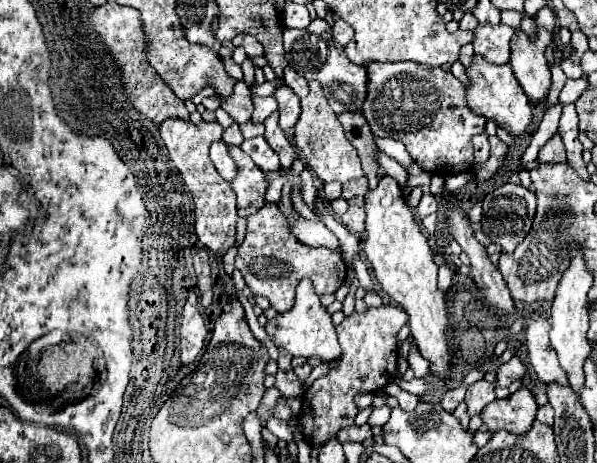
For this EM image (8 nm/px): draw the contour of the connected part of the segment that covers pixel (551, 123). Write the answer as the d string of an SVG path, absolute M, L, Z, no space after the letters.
M555 105L555 107L549 107L547 111L545 111L545 117L543 117L543 121L541 121L541 125L539 125L539 129L537 129L537 133L533 135L533 139L531 139L531 143L529 143L529 147L525 149L525 153L523 153L523 157L519 159L519 169L523 169L527 163L531 163L531 161L535 161L537 159L537 153L539 153L539 149L557 133L557 127L559 127L559 117L561 117L561 105Z

